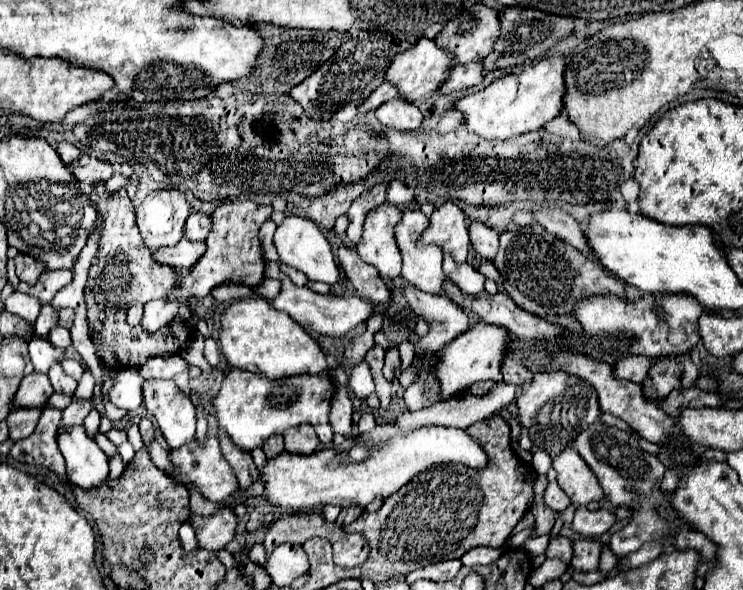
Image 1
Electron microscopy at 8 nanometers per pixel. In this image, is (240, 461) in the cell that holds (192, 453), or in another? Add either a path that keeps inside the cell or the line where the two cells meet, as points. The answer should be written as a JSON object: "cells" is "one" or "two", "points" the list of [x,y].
{"cells":"two","points":[[217,433],[221,451],[228,464],[232,467],[234,474],[236,474],[241,489]]}

